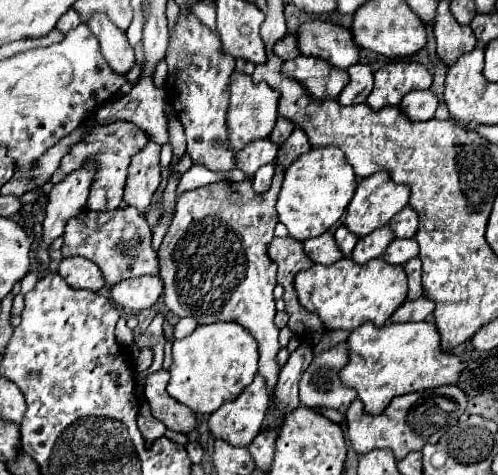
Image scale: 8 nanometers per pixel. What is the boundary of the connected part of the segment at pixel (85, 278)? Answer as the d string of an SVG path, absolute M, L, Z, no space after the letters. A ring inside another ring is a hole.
M64 258L60 262L58 274L68 282L68 286L72 288L84 288L84 290L92 290L98 292L104 286L104 278L100 268L86 260L86 258Z

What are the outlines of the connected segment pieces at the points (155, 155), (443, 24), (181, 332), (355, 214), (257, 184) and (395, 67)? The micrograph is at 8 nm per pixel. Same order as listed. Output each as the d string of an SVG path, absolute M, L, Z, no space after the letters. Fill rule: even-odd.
M148 142L130 162L124 202L146 214L154 192L160 186L160 146Z
M450 2L438 4L438 16L434 22L434 36L438 42L438 56L450 66L458 60L460 54L474 48L476 38L470 26L462 26L450 14Z
M180 318L180 322L174 326L174 338L188 336L196 326L198 326L198 322L194 318Z
M376 172L358 184L352 202L348 204L344 224L352 234L366 236L366 234L374 232L376 228L386 226L390 222L390 218L408 204L408 200L410 200L410 188L406 184L394 184L386 172Z
M266 164L266 166L260 166L258 172L254 174L254 180L252 180L252 186L254 186L254 192L256 194L262 194L268 190L270 182L272 182L272 176L274 176L274 164Z
M392 62L374 74L374 90L368 96L368 106L380 110L384 106L398 106L404 94L412 90L428 90L432 76L424 64Z

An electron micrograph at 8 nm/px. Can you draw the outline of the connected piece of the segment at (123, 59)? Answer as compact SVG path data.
M94 14L88 22L88 28L98 38L100 50L112 70L118 74L128 74L136 64L136 56L126 40L126 34L118 30L118 26L114 26L106 14Z

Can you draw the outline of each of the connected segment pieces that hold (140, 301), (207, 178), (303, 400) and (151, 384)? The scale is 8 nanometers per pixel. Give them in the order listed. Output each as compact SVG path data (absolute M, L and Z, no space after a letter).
M138 276L124 280L112 288L112 298L118 306L154 306L164 290L160 276Z
M194 164L186 174L182 174L180 184L176 188L176 198L178 198L178 194L182 194L186 190L194 190L194 188L200 188L204 184L214 184L218 180L228 180L228 178L226 176L220 176L216 172L210 172L208 168L202 168L202 166L196 166Z
M340 342L314 356L312 364L300 378L300 404L312 410L334 408L346 410L356 400L354 390L342 384L340 370L348 362L348 346Z
M160 370L160 372L148 376L146 386L144 386L144 396L150 404L150 410L152 410L154 418L158 418L160 422L166 424L168 430L174 430L180 434L190 434L198 426L196 416L186 406L182 406L174 398L170 398L170 394L166 392L166 384L168 384L166 370Z

